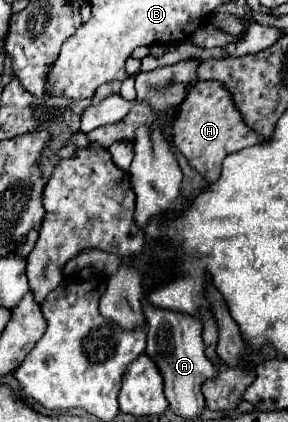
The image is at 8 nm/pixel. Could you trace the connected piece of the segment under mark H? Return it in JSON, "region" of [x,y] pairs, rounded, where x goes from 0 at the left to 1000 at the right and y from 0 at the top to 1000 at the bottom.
{"region":[[[688,192],[632,239],[597,306],[604,306],[597,325],[604,348],[660,382],[660,391],[694,415],[715,419],[722,438],[757,429],[771,410],[771,377],[792,363],[924,334],[924,325],[882,315],[847,291],[833,263],[813,249],[799,216],[764,192]]]}

